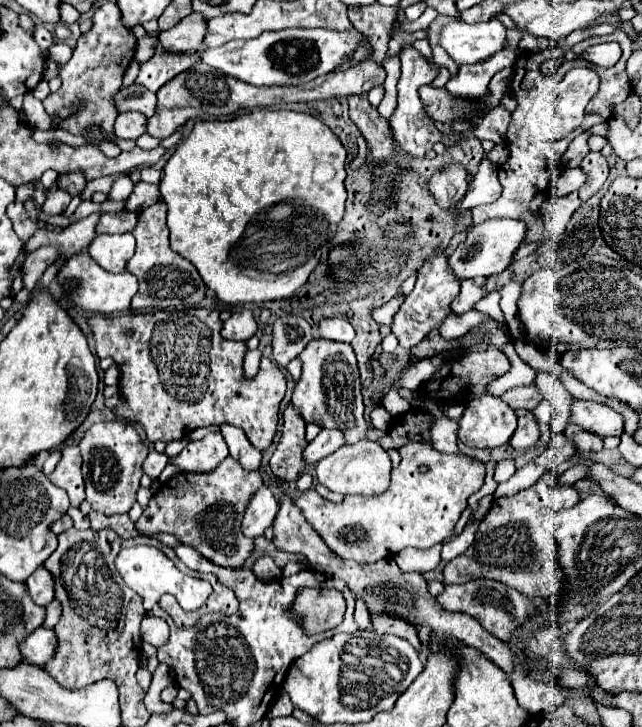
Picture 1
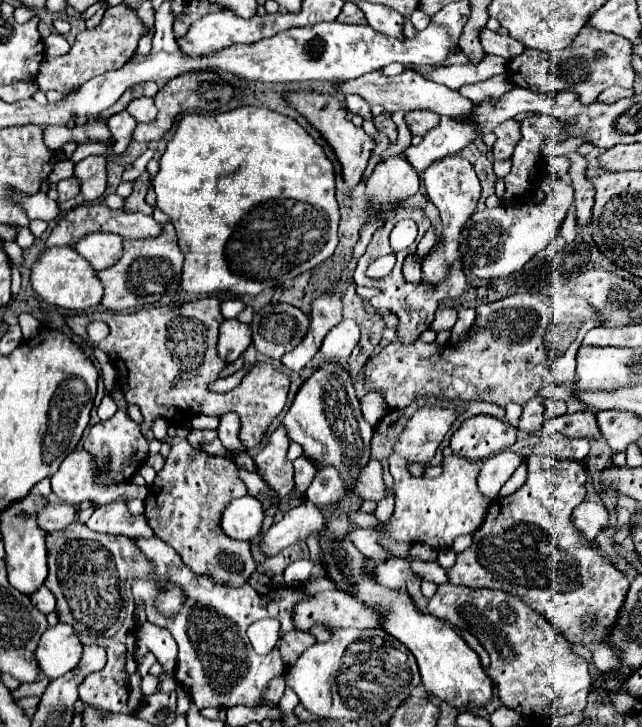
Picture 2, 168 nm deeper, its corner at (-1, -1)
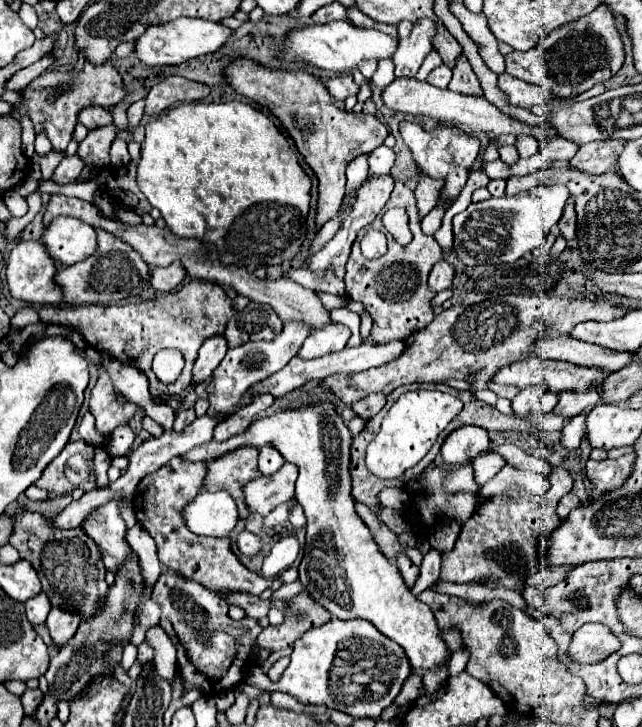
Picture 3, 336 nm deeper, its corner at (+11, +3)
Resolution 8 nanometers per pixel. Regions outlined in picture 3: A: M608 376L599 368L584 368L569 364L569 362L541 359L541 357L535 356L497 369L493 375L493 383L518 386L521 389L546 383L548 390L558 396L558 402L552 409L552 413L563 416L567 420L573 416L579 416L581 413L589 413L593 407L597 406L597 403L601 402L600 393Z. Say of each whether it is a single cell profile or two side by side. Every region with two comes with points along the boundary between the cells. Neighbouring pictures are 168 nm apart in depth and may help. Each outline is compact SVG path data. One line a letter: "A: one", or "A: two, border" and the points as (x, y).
A: two, border (599, 394), (592, 386), (585, 392), (564, 390), (557, 395)

